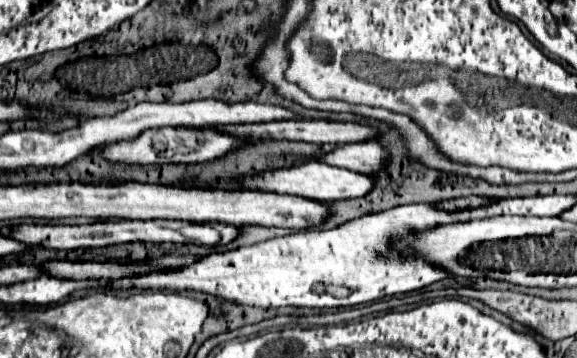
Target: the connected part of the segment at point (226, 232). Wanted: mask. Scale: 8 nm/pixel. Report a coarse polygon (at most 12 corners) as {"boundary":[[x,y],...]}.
{"boundary":[[213,222],[221,234],[221,244],[229,244],[241,234],[239,226]]}

